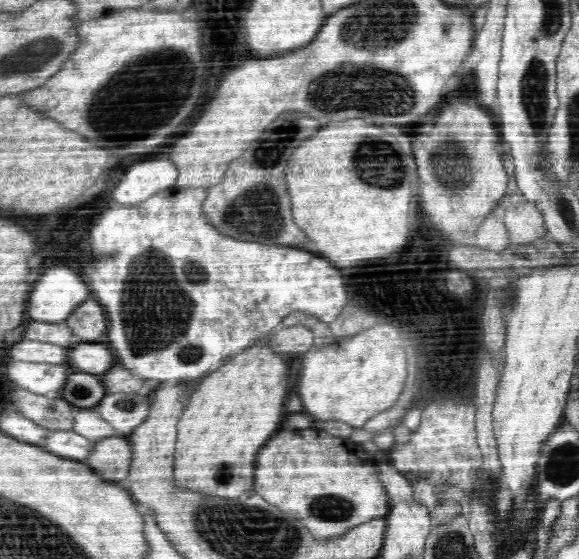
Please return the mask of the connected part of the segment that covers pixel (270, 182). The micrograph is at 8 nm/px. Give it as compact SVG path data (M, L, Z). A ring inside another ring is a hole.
M289 112L287 116L279 116L259 142L250 144L249 148L237 159L229 163L221 184L209 188L207 199L203 202L203 212L211 216L211 225L219 228L219 233L227 232L227 236L239 236L239 240L261 244L287 245L299 250L317 250L315 242L307 238L306 233L293 222L291 216L291 196L287 194L285 168L295 148L311 138L319 128L315 120L309 116L295 116Z

